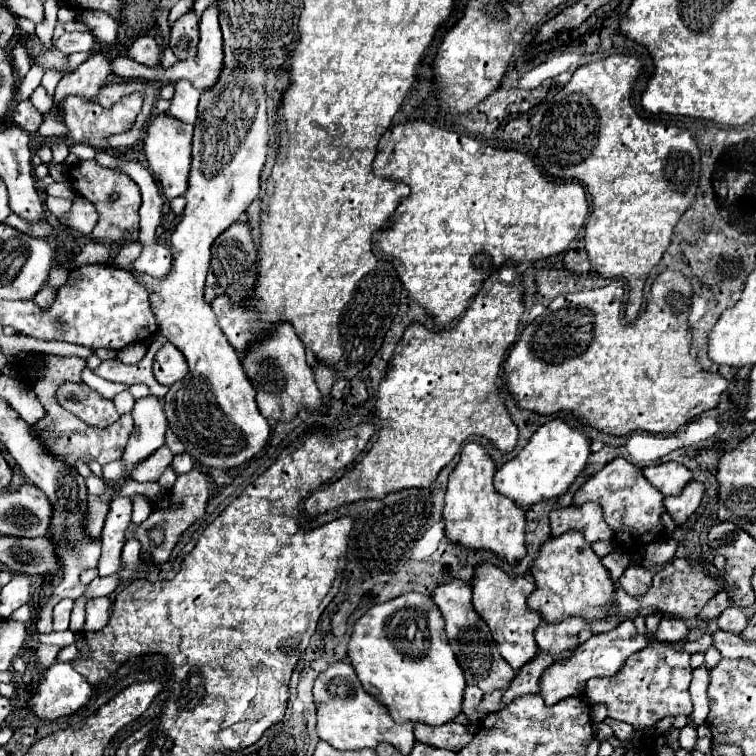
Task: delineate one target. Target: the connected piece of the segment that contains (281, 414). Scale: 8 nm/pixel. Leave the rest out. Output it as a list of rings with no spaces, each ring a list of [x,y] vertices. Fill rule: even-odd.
[[[276,322],[262,338],[252,342],[246,348],[246,354],[242,354],[242,366],[256,390],[256,404],[264,418],[288,422],[296,416],[300,408],[326,412],[326,408],[320,402],[320,392],[312,378],[312,370],[306,362],[304,344],[296,336],[290,322]]]

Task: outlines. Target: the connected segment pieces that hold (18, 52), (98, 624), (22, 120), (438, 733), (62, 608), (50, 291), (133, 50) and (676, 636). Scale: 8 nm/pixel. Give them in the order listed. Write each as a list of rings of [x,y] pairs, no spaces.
[[[18,46],[18,48],[14,48],[14,50],[10,52],[10,56],[12,56],[12,66],[14,66],[14,70],[16,70],[18,80],[22,80],[22,78],[26,76],[26,72],[30,70],[28,52],[26,52],[24,46]]]
[[[108,597],[94,598],[86,604],[86,622],[82,632],[102,630],[110,619],[111,600]]]
[[[24,100],[14,108],[12,122],[20,124],[20,128],[26,128],[30,134],[34,134],[42,122],[42,114],[32,106],[30,100]]]
[[[416,722],[414,736],[418,742],[424,742],[436,748],[446,748],[452,752],[462,750],[472,740],[472,734],[468,734],[466,728],[458,722],[446,722],[442,726],[430,726],[424,722]]]
[[[64,598],[62,602],[58,602],[54,606],[54,630],[68,630],[70,624],[70,614],[74,608],[74,600],[72,598]]]
[[[44,284],[34,296],[34,300],[40,304],[40,308],[50,308],[50,304],[56,300],[56,290],[50,284]]]
[[[138,36],[128,44],[128,56],[146,66],[158,66],[162,58],[162,48],[150,36]]]
[[[668,616],[662,618],[660,626],[652,634],[654,640],[674,640],[674,642],[684,640],[686,636],[688,636],[688,626],[684,624],[684,620],[680,620],[680,618],[668,618]]]

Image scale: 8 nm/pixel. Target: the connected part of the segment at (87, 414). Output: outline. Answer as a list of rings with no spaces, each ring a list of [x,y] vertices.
[[[62,384],[56,398],[62,408],[66,408],[90,426],[106,428],[120,418],[112,400],[98,396],[86,384]]]

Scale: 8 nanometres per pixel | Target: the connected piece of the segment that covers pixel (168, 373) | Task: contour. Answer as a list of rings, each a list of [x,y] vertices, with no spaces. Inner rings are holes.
[[[166,344],[158,350],[158,354],[154,358],[154,376],[160,384],[172,386],[174,382],[182,380],[186,376],[186,372],[188,372],[186,360],[176,346]]]

